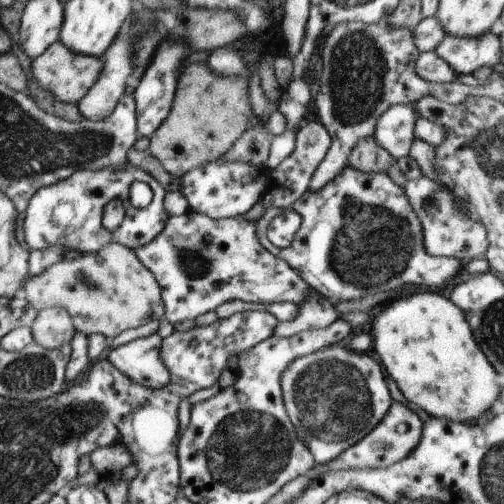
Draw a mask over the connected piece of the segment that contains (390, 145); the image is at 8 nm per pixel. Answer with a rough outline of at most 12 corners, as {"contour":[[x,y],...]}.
{"contour":[[415,104],[391,106],[375,126],[375,142],[395,160],[409,156]]}

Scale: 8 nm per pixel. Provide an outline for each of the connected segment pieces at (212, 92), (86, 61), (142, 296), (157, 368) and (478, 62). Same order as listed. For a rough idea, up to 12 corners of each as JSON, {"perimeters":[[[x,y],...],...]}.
{"perimeters":[[[179,72],[147,152],[177,178],[247,130],[247,80]],[[61,42],[31,62],[37,86],[77,104],[95,84],[101,60]],[[105,244],[25,280],[35,312],[65,308],[75,332],[159,322],[153,274]],[[157,334],[107,350],[105,358],[147,390],[169,372]],[[445,36],[433,52],[457,74],[499,62],[499,36]]]}

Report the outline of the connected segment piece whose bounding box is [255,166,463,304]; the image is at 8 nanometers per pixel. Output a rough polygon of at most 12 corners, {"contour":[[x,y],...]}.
{"contour":[[347,166],[259,244],[331,304],[461,278],[387,172]]}

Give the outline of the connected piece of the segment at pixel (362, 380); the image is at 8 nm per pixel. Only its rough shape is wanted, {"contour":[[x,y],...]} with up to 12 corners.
{"contour":[[333,344],[281,392],[319,466],[391,406],[381,362]]}

